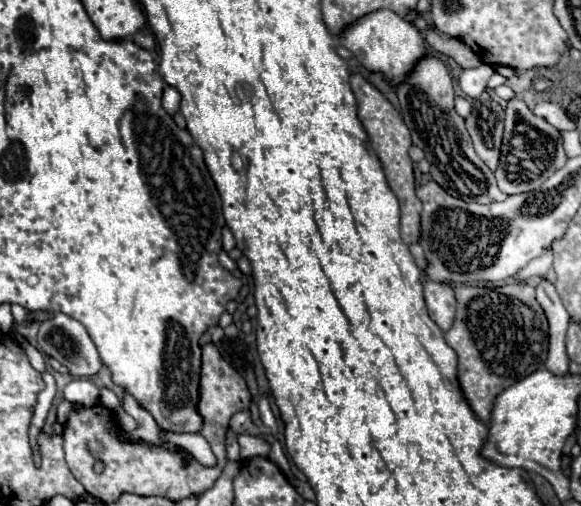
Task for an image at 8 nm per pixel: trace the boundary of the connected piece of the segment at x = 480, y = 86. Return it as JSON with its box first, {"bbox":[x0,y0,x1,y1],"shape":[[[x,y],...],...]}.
{"bbox":[458,65,494,99],"shape":[[[480,65],[474,69],[462,69],[462,73],[458,77],[458,85],[468,97],[478,99],[486,91],[486,83],[492,73],[494,73],[494,69],[488,65]]]}

